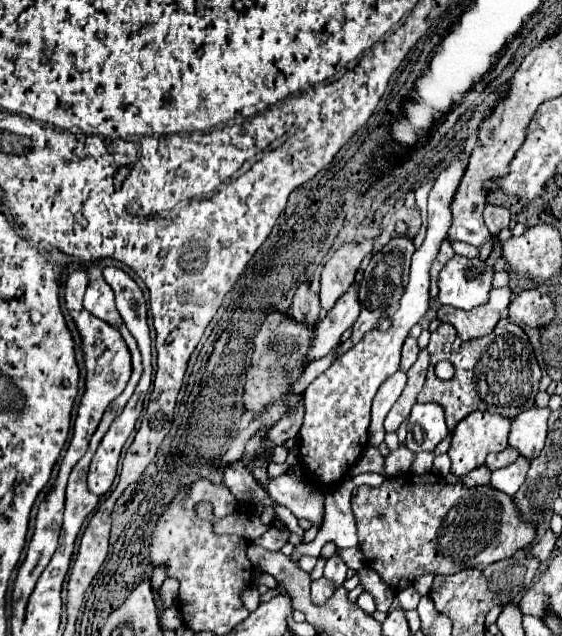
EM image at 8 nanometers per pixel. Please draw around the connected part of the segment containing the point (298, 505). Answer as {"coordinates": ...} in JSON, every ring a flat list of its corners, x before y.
{"coordinates":[[269,458,255,460,251,466,253,478,269,492,269,496,287,506,295,516,307,518,313,526,323,524,323,494,315,488,313,483,303,480,303,478,293,478,282,474,275,480,267,478,267,464]]}

